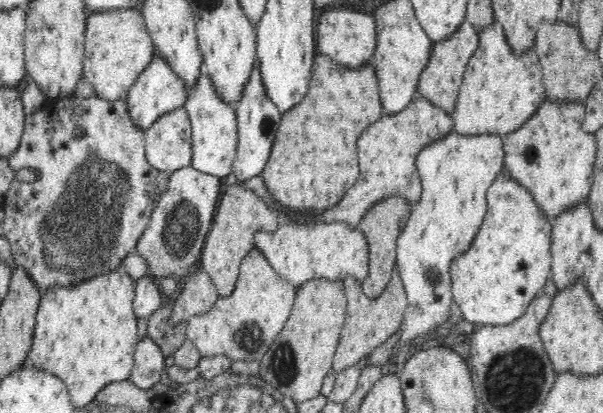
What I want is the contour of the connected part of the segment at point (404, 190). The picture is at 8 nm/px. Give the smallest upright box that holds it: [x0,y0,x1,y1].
[318,94,454,228]

